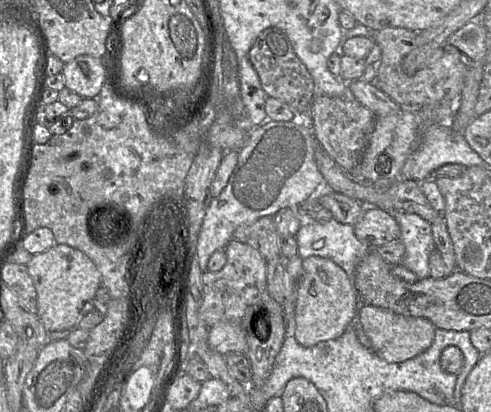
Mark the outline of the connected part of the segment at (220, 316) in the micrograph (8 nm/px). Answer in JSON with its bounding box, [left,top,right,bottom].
[200,239,267,328]

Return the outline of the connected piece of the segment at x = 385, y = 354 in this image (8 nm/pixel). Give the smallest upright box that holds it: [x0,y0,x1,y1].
[359,306,435,363]

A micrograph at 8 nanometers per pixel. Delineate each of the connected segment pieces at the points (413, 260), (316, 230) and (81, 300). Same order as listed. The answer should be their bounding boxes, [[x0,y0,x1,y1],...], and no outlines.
[[388,211,436,280],[295,218,369,281],[27,243,101,332]]

